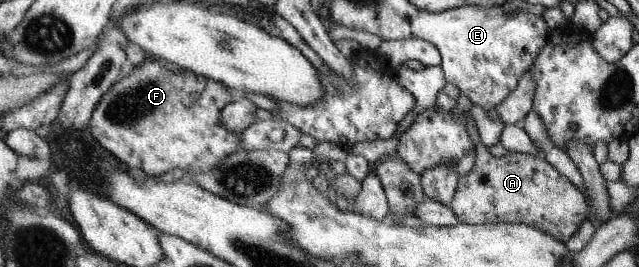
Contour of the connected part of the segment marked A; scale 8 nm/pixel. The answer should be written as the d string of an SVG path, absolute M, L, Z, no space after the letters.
M476 143L476 160L468 175L458 177L456 197L450 202L450 209L458 217L458 224L524 224L530 227L538 227L559 239L562 243L568 240L580 225L589 217L589 207L584 193L576 187L566 175L562 175L554 165L550 165L546 159L535 155L520 152L507 153L505 156L496 157L488 151L482 143Z

